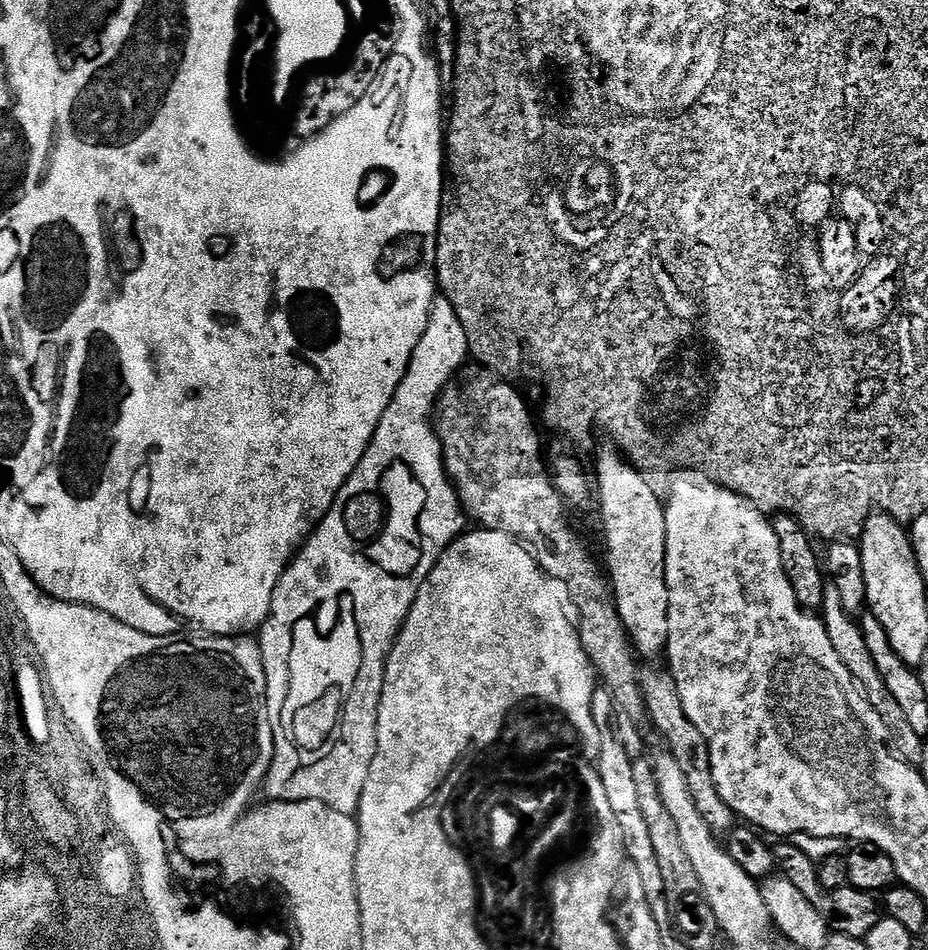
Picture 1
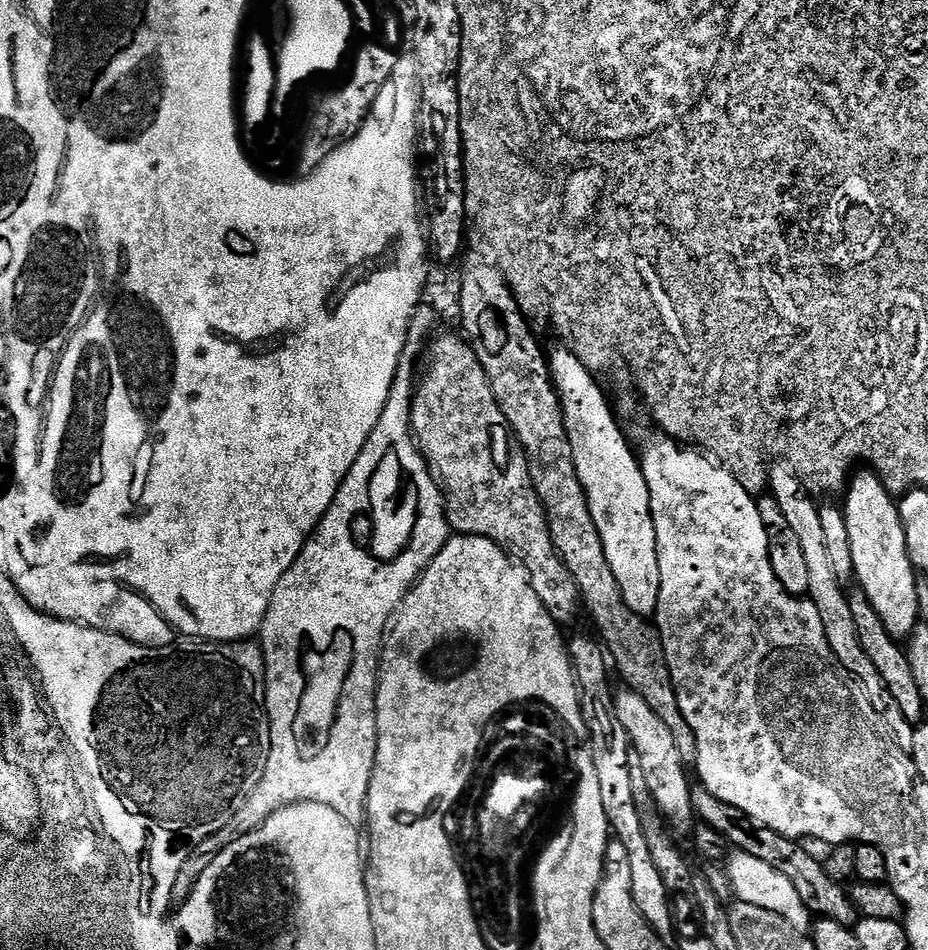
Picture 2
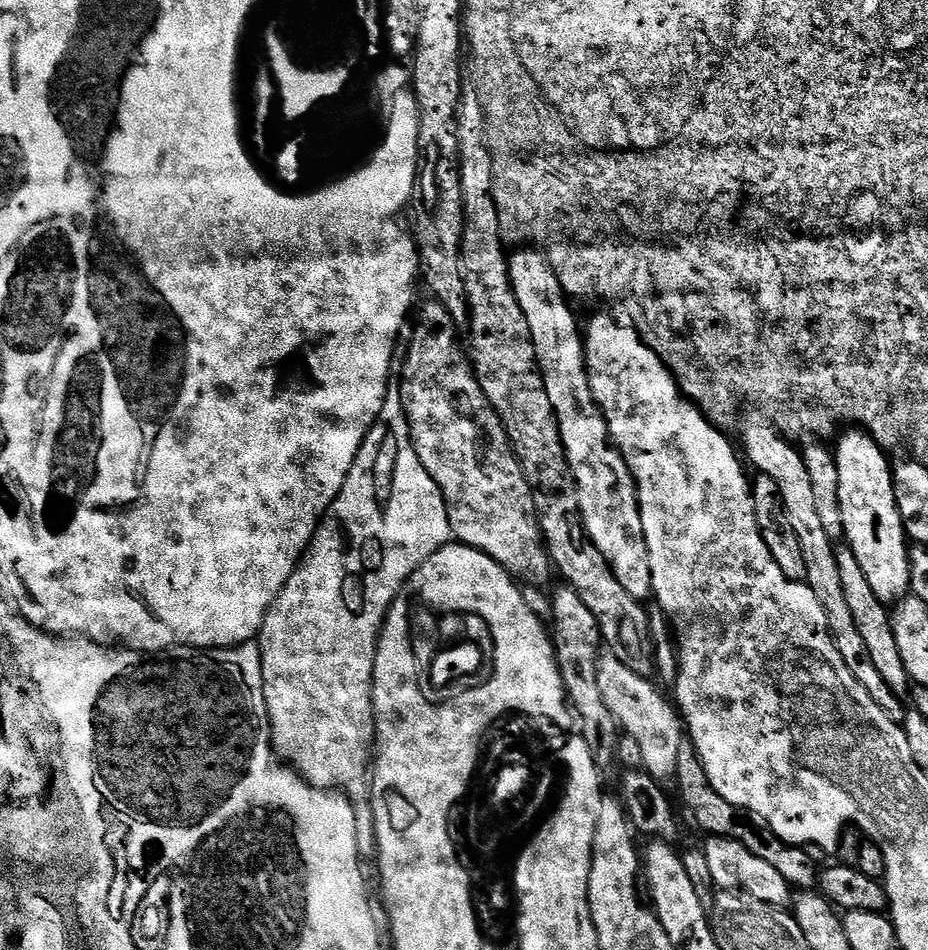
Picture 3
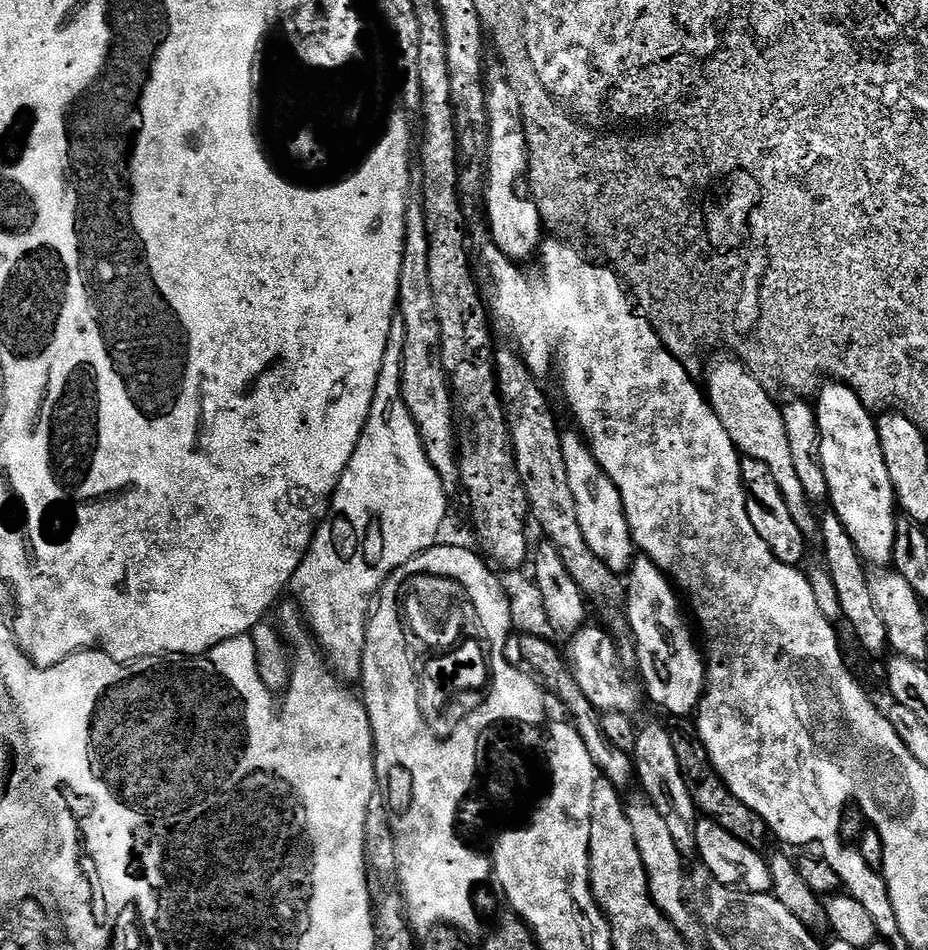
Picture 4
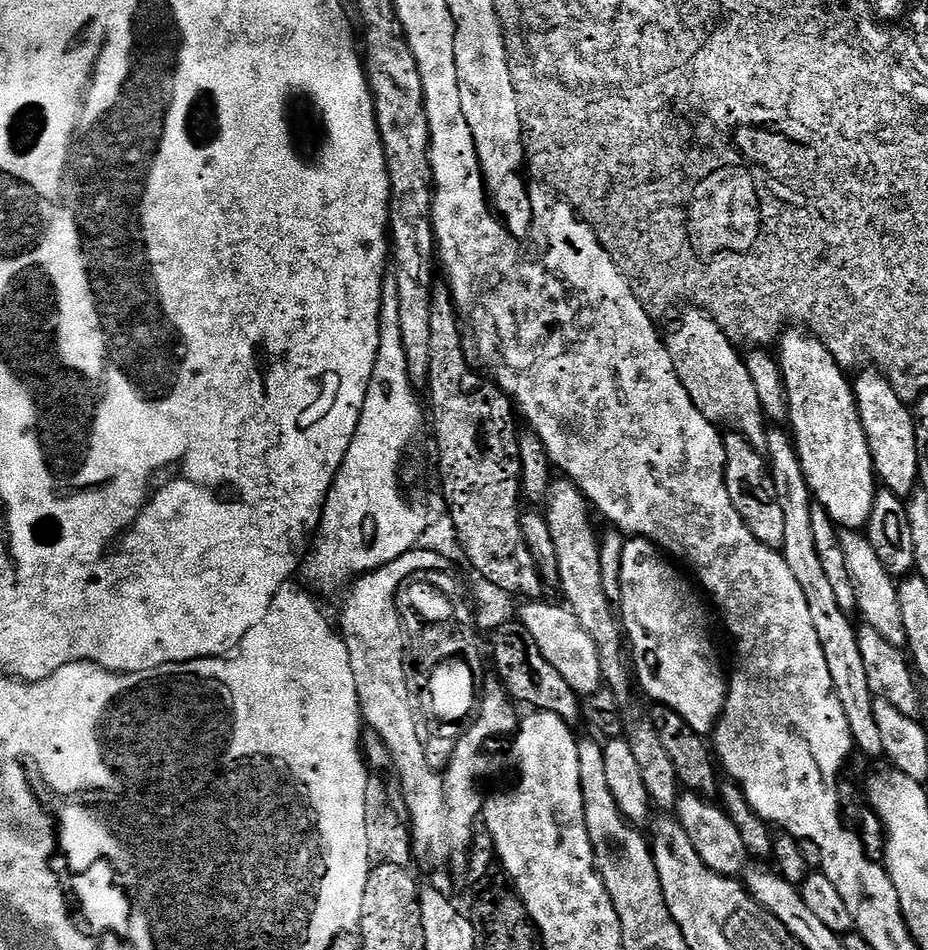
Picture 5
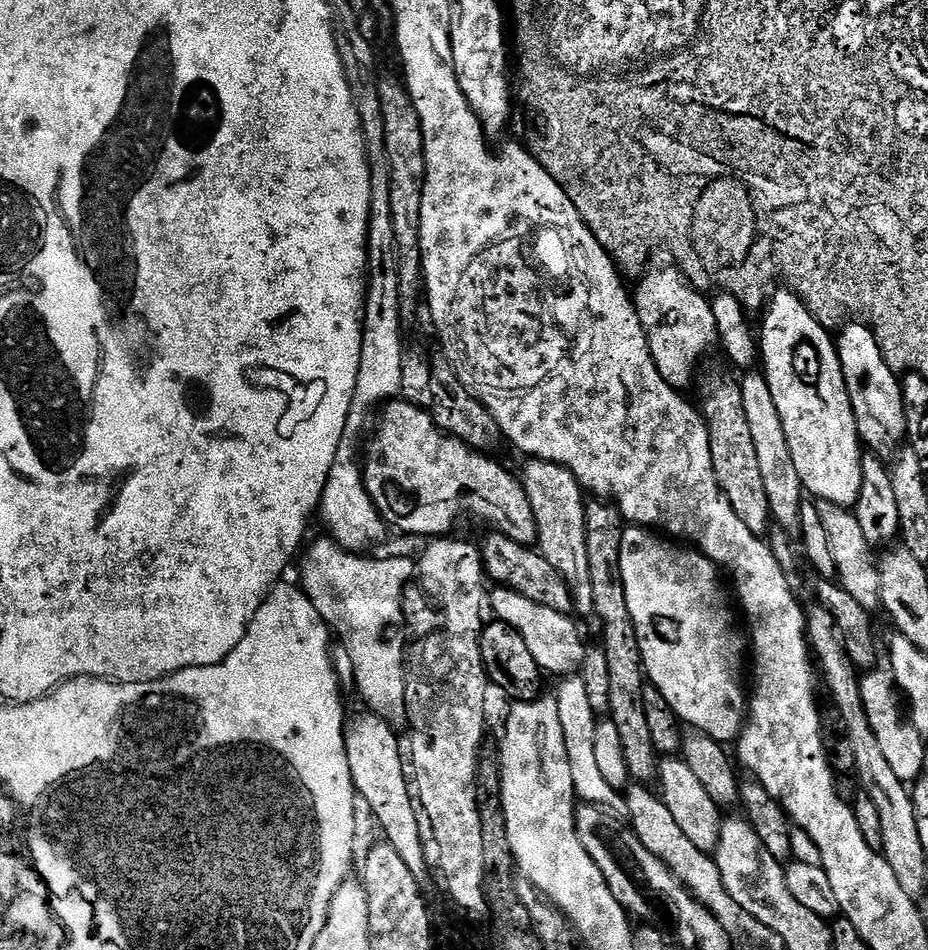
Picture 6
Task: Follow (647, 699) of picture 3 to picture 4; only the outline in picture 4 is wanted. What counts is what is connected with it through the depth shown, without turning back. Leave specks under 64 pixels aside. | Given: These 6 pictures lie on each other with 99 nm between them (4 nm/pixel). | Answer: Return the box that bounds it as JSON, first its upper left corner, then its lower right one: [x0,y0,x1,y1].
[568,626,642,715]

